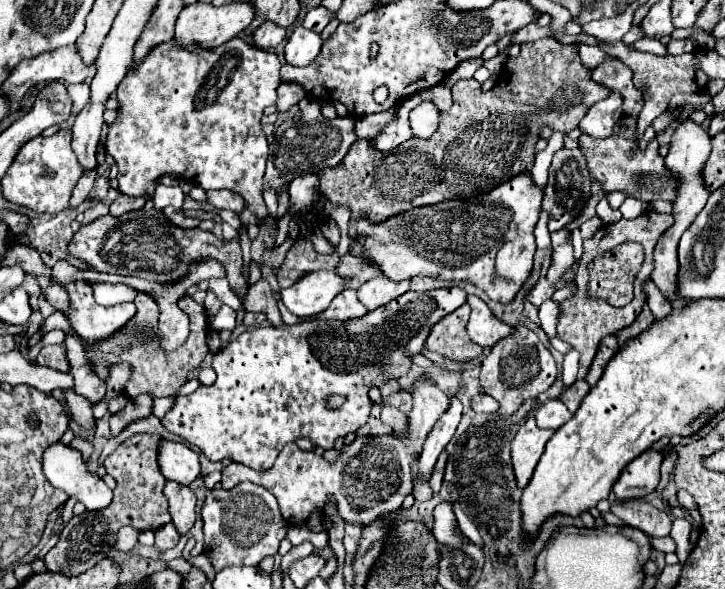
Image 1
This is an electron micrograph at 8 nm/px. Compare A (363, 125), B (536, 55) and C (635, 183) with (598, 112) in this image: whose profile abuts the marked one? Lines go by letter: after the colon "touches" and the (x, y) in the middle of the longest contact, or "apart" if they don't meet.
A: apart
B: touches (592, 105)
C: touches (605, 137)

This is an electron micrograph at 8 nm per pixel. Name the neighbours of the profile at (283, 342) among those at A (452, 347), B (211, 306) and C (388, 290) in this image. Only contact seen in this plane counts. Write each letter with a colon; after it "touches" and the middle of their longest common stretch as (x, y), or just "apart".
A: touches (438, 321)
B: apart
C: touches (388, 303)

